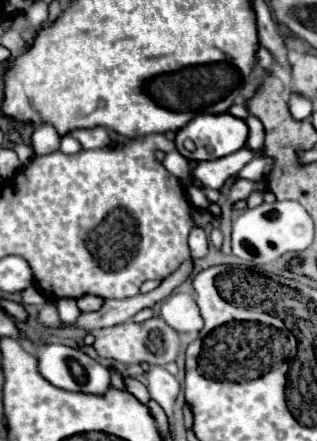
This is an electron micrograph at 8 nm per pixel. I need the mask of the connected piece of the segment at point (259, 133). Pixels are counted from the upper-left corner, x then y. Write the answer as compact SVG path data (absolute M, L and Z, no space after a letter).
M249 115L245 123L249 125L249 139L247 139L247 147L249 147L251 151L259 151L259 149L261 149L263 139L265 139L265 129L263 129L263 125L261 125L261 121L259 121L259 119L253 119L253 115Z

